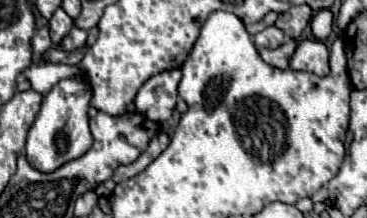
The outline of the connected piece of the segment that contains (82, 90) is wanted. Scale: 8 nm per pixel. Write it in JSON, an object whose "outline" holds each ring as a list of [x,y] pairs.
{"outline":[[[81,76],[61,80],[43,98],[41,110],[27,134],[27,162],[35,170],[53,172],[61,168],[65,162],[79,158],[91,148],[93,138],[89,132],[89,116],[87,116],[89,100],[91,100],[91,90]]]}

